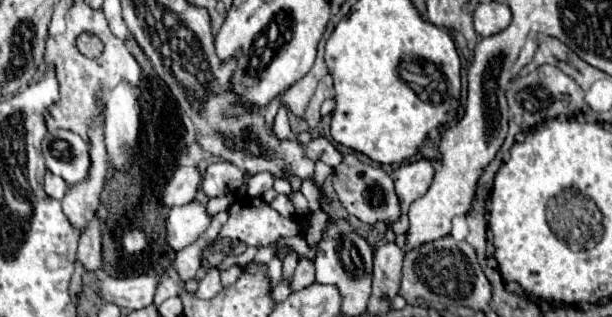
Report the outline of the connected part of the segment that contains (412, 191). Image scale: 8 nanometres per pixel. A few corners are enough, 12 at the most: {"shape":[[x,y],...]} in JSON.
{"shape":[[433,162],[401,164],[393,172],[401,200],[395,234],[409,230],[409,204],[427,192],[435,174]]}

